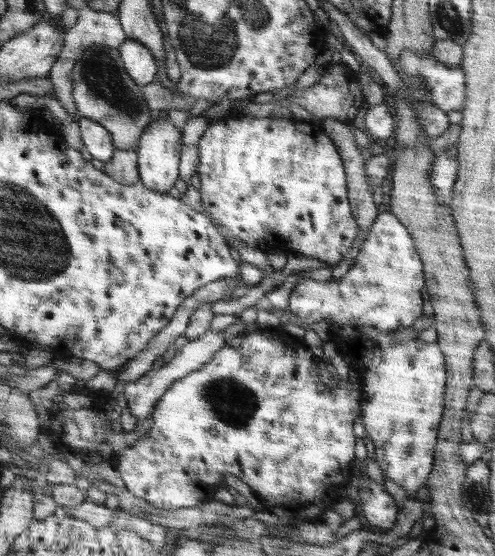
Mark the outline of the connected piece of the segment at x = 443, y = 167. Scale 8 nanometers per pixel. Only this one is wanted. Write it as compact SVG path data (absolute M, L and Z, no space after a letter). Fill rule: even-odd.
M448 150L438 154L436 162L433 162L429 178L435 186L440 205L446 205L452 210L453 186L457 181L459 162L456 157L448 155Z

